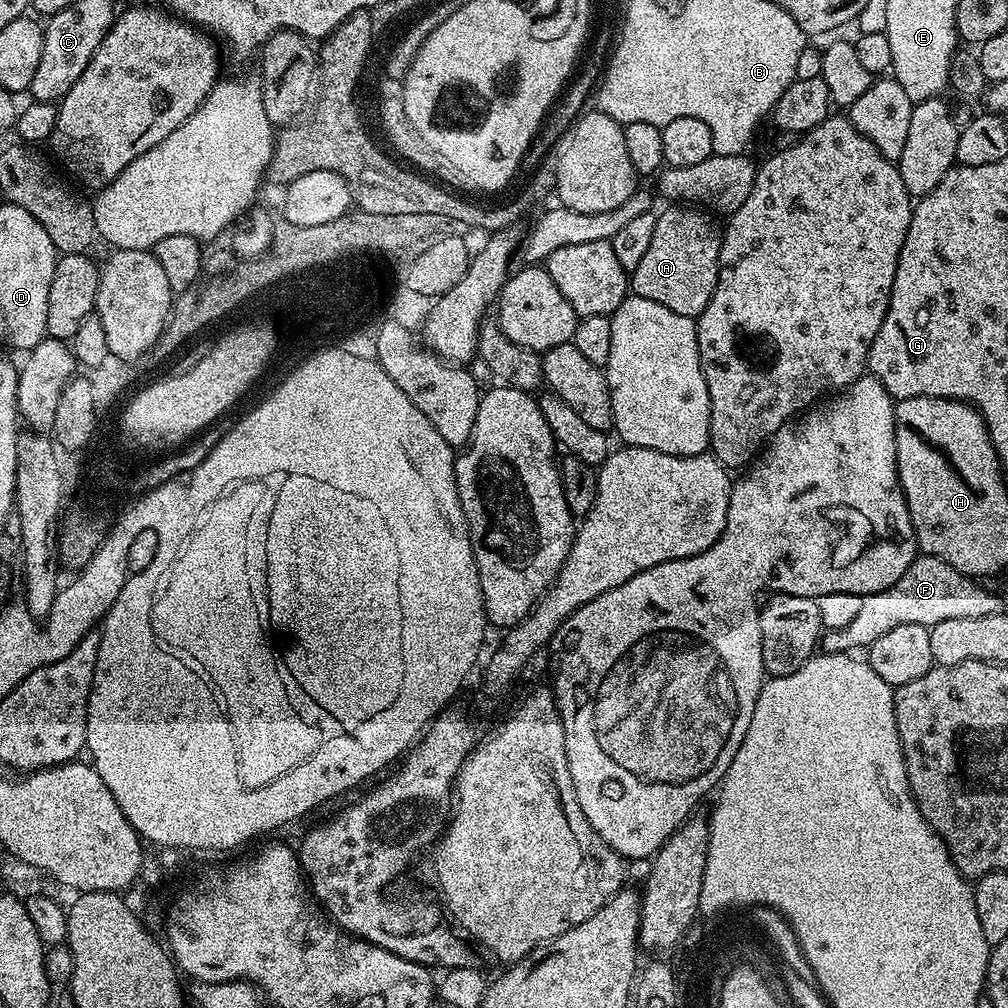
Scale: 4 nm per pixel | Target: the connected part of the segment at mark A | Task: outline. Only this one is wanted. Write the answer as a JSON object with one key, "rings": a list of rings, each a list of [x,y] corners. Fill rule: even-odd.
{"rings":[[[668,206],[656,217],[654,235],[642,262],[630,273],[630,288],[633,293],[642,298],[650,298],[650,302],[658,302],[658,306],[666,306],[666,310],[674,310],[674,314],[697,317],[710,302],[716,289],[720,273],[720,238],[721,225],[711,220],[713,217],[707,211],[696,206]]]}

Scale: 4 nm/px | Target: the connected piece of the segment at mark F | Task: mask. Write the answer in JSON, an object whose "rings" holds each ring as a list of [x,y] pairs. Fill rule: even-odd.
{"rings":[[[917,555],[902,578],[884,591],[864,597],[854,621],[844,627],[827,629],[821,635],[820,648],[825,655],[841,655],[867,649],[887,631],[902,625],[931,628],[950,618],[982,618],[999,615],[996,604],[1004,604],[997,593],[982,588],[981,583],[932,555]],[[976,584],[976,585],[975,585]]]}

